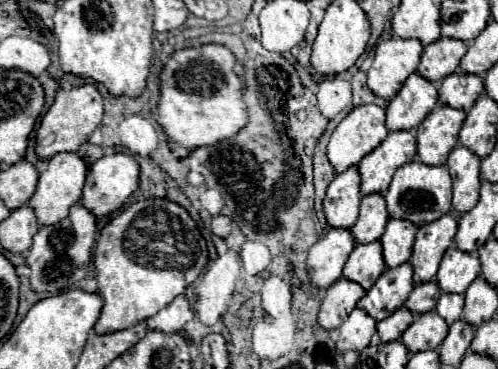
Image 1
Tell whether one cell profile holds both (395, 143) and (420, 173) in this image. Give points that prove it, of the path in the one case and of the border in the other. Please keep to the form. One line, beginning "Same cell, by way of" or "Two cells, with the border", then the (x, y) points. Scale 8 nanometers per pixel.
Two cells, with the border (385, 195), (385, 193), (388, 191), (389, 185), (392, 183), (396, 170), (400, 168), (401, 165), (408, 164), (409, 161), (414, 161), (418, 158)

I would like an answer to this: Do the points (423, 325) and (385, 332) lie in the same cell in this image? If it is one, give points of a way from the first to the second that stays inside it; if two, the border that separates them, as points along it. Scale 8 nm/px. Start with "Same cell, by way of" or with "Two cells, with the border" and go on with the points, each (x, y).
Two cells, with the border (401, 339), (402, 334), (404, 334), (404, 332), (412, 325), (412, 322), (414, 322), (415, 315)

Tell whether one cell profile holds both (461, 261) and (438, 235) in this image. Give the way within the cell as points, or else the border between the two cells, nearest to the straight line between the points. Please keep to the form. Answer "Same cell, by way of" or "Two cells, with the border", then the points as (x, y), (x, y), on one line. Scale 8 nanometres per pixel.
Two cells, with the border (435, 280), (436, 274), (438, 273), (438, 268), (440, 267), (440, 262), (442, 261), (442, 258), (444, 257), (446, 250), (451, 245), (454, 244)

